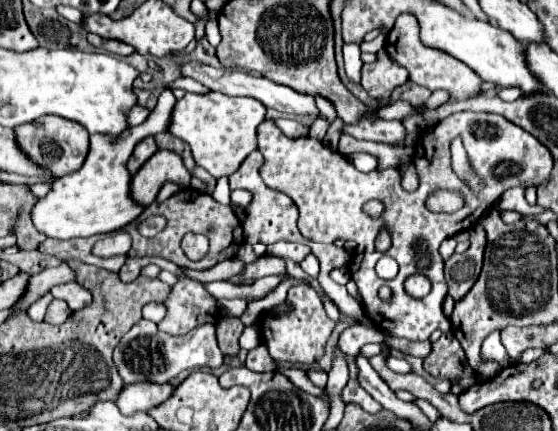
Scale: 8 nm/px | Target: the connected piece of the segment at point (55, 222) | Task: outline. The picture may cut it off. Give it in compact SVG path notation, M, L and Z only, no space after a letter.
M164 90L148 120L140 126L128 128L128 132L124 132L124 136L120 136L116 144L108 144L104 136L90 136L90 148L84 166L78 172L54 180L50 192L44 198L40 198L36 208L32 210L32 222L36 224L36 228L50 238L66 240L116 232L134 222L144 208L132 198L132 174L126 168L124 154L130 154L142 138L166 132L170 126L174 104L176 98L172 96L172 90Z

